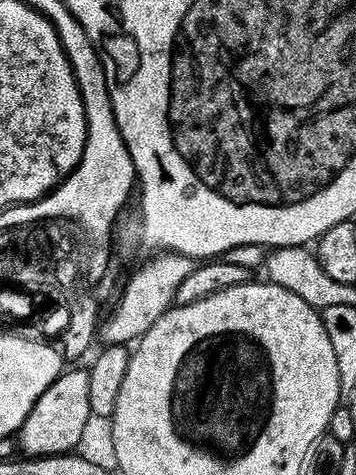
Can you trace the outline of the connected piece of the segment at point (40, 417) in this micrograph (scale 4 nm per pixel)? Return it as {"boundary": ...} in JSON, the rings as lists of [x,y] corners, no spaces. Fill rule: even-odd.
{"boundary":[[[87,368],[65,370],[42,393],[30,413],[16,432],[19,450],[28,457],[57,455],[75,450],[83,428],[88,421],[90,409],[90,381]]]}

